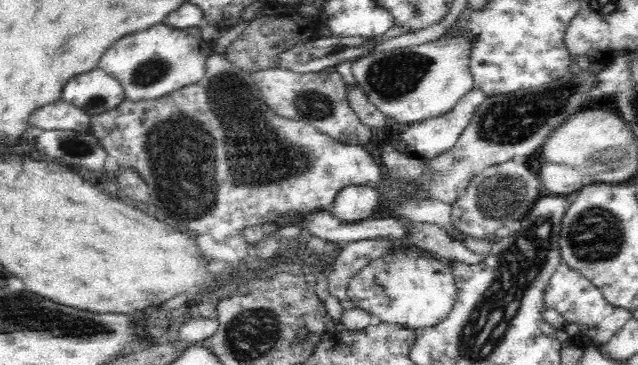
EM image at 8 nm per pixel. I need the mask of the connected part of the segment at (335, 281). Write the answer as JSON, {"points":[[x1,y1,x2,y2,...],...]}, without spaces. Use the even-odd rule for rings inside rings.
{"points":[[390,239,354,241,343,245,333,260,332,267,326,269,329,271,327,278,330,294,340,300,346,299,351,278,361,268,364,268,369,260,397,245,401,245,401,243]]}

